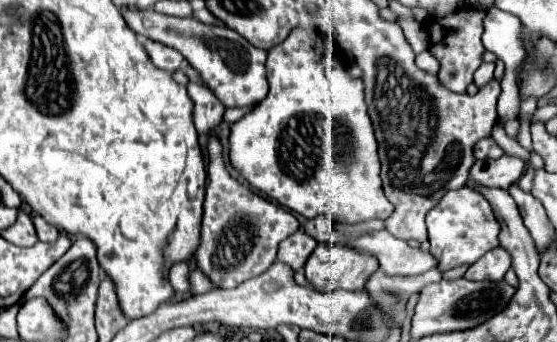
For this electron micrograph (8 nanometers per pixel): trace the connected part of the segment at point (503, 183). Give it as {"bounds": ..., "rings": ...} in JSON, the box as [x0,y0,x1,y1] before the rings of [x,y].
{"bounds":[469,155,525,189],"rings":[[[503,155],[499,159],[485,159],[485,161],[475,161],[471,167],[469,177],[483,185],[483,187],[499,187],[499,189],[507,189],[513,183],[519,181],[519,177],[523,175],[525,169],[525,161],[519,157],[511,157],[511,155]]]}

